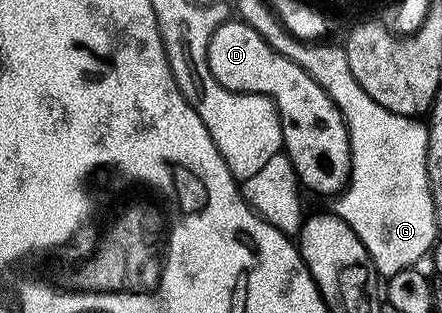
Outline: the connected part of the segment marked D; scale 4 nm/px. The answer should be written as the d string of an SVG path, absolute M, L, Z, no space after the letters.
M227 20L216 27L208 40L206 63L214 79L226 90L263 94L272 99L282 125L284 153L303 187L329 196L346 189L350 181L350 132L328 92L304 68L270 49L260 32L241 20Z

